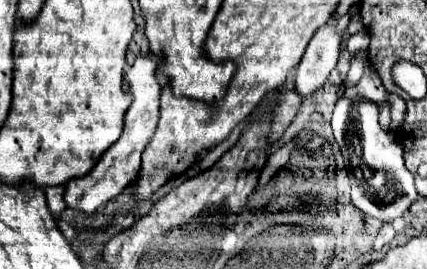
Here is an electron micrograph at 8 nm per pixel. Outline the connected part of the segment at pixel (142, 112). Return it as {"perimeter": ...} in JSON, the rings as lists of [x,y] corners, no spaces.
{"perimeter":[[[139,54],[135,64],[126,69],[122,88],[124,92],[133,94],[133,104],[127,110],[123,134],[119,142],[115,142],[115,146],[111,146],[111,150],[103,154],[99,166],[95,166],[95,170],[91,170],[87,178],[73,178],[71,182],[67,182],[67,190],[65,190],[67,206],[91,214],[103,204],[107,204],[111,198],[121,194],[123,188],[131,182],[131,178],[135,180],[141,166],[141,154],[147,142],[153,138],[155,124],[159,122],[159,96],[161,96],[159,62],[161,62],[161,54]]]}

